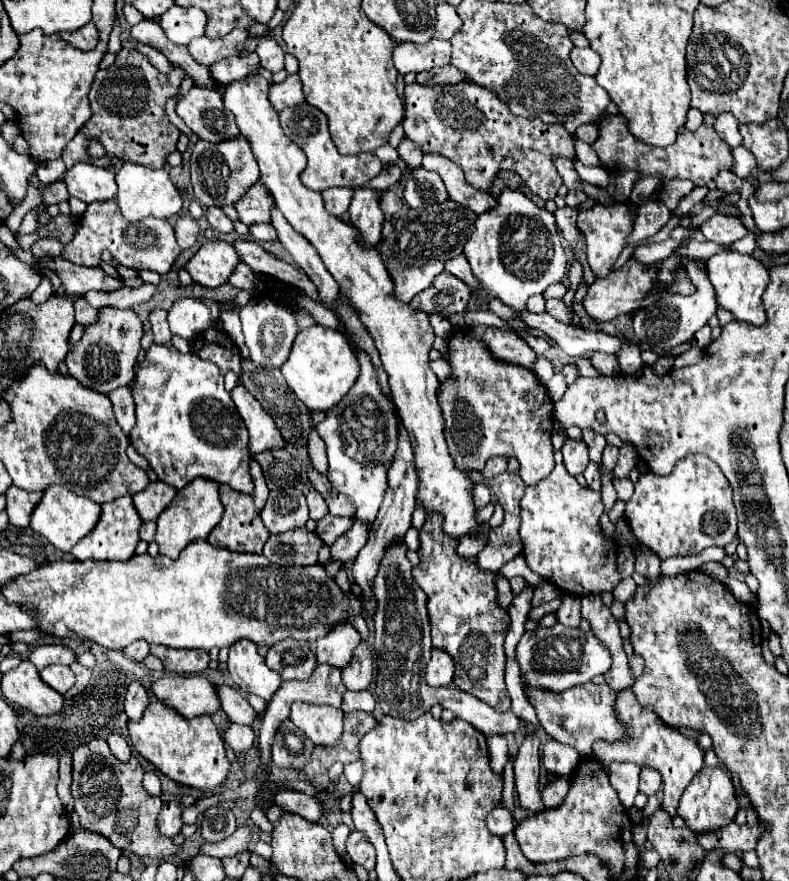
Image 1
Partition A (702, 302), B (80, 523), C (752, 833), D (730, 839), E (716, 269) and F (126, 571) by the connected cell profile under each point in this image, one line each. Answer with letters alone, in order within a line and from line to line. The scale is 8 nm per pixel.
A
B
C D
E
F

